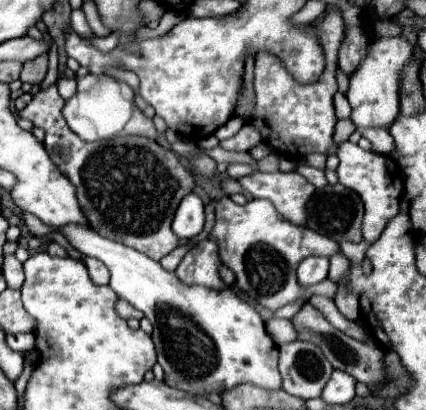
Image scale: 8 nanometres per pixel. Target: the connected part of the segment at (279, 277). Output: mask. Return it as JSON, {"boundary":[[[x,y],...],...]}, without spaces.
{"boundary":[[[222,198],[216,206],[216,226],[210,238],[220,246],[222,262],[236,274],[236,284],[258,304],[270,310],[278,310],[298,298],[324,294],[336,296],[338,286],[334,282],[320,282],[312,288],[302,288],[296,282],[296,268],[308,256],[332,256],[338,252],[338,244],[320,236],[310,228],[300,228],[284,220],[270,200],[250,200],[244,206],[234,204],[230,198]]]}

